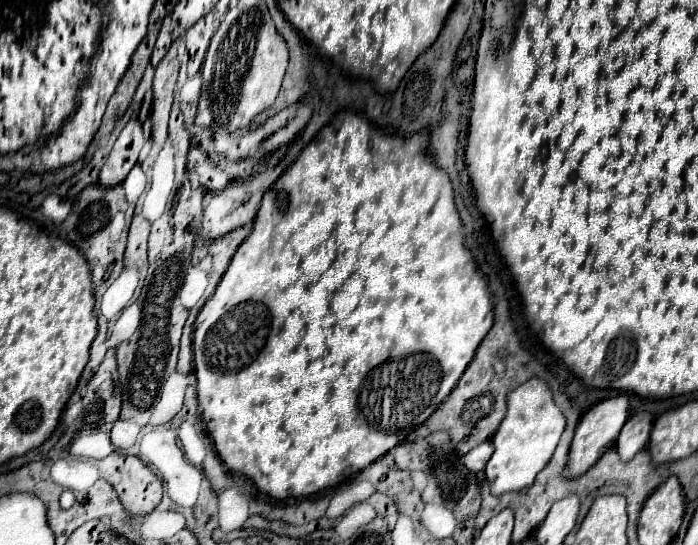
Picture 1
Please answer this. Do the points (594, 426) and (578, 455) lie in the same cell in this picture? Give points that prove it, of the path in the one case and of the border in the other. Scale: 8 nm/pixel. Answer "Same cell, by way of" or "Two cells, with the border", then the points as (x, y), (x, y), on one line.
Same cell, by way of (577, 437)

